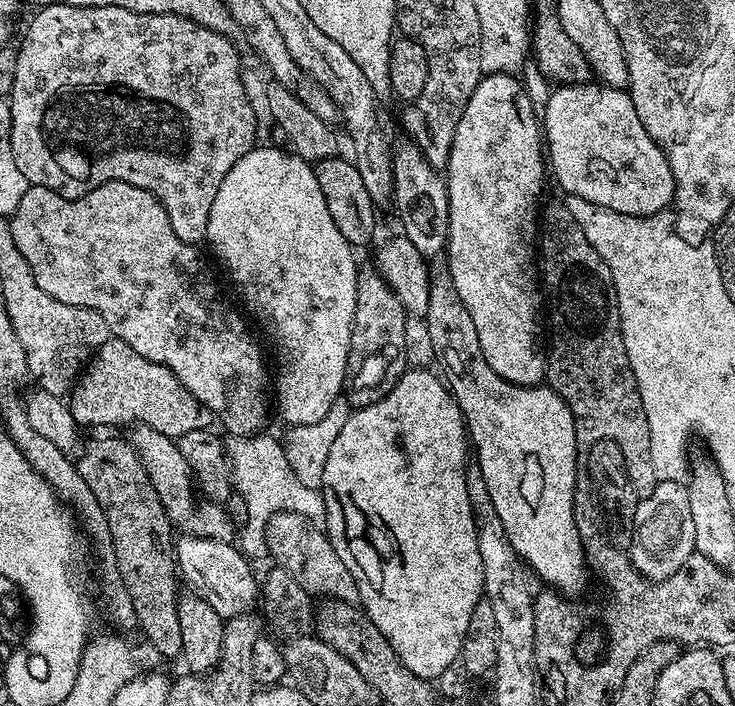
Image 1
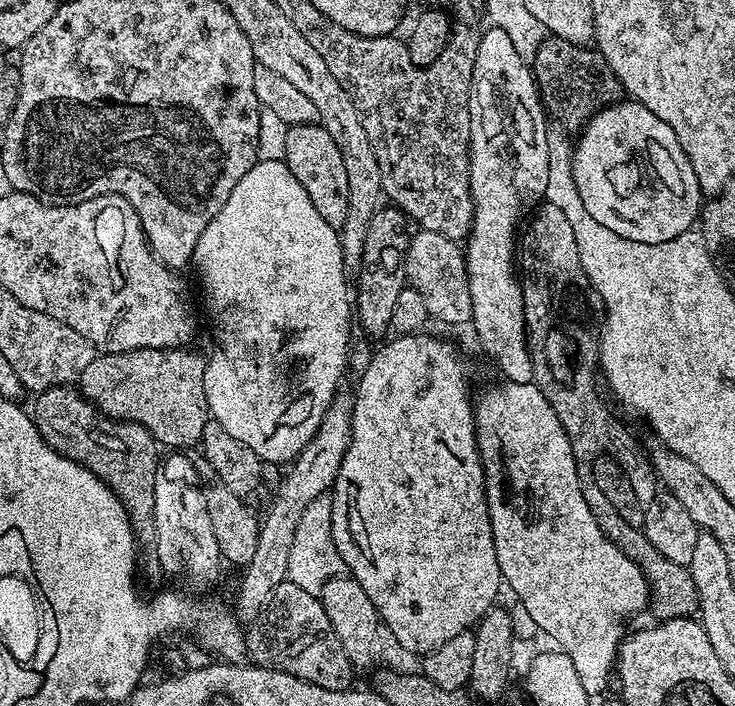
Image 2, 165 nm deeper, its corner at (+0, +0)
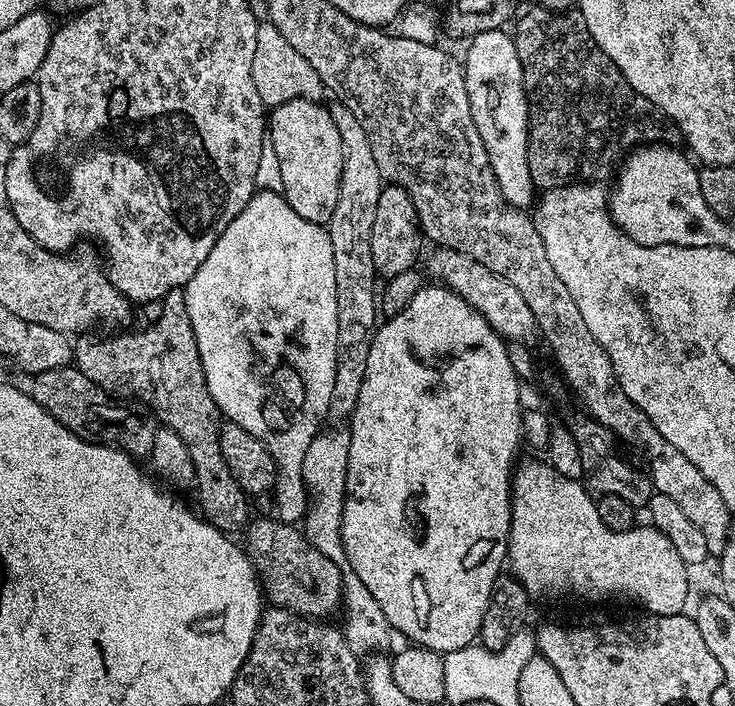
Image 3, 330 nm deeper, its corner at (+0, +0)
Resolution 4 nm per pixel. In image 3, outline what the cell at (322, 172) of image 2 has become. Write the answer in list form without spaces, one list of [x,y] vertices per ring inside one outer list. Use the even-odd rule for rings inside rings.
[[[291,100],[271,109],[266,120],[266,139],[274,142],[274,154],[282,169],[282,195],[288,205],[297,211],[306,222],[327,225],[328,219],[338,206],[338,186],[342,182],[342,134],[334,126],[331,111],[323,103]]]

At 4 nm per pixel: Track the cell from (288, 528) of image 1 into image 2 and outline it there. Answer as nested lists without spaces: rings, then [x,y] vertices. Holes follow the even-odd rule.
[[[341,574],[328,580],[318,599],[326,610],[326,618],[330,618],[330,626],[334,626],[334,634],[338,634],[338,642],[342,642],[342,650],[346,650],[353,666],[357,669],[387,666],[392,670],[401,667],[399,664],[406,659],[404,647],[398,638],[394,638],[390,626],[386,626],[370,598],[366,598],[366,590],[362,590],[362,586],[358,586],[351,575]]]

